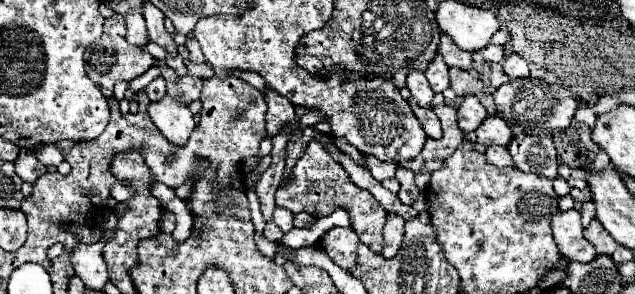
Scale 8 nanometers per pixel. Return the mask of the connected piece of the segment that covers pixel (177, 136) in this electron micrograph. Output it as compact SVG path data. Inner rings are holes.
M163 96L159 102L153 102L149 106L149 116L163 136L173 144L185 144L187 136L195 128L191 110L185 104L171 100L171 96Z

